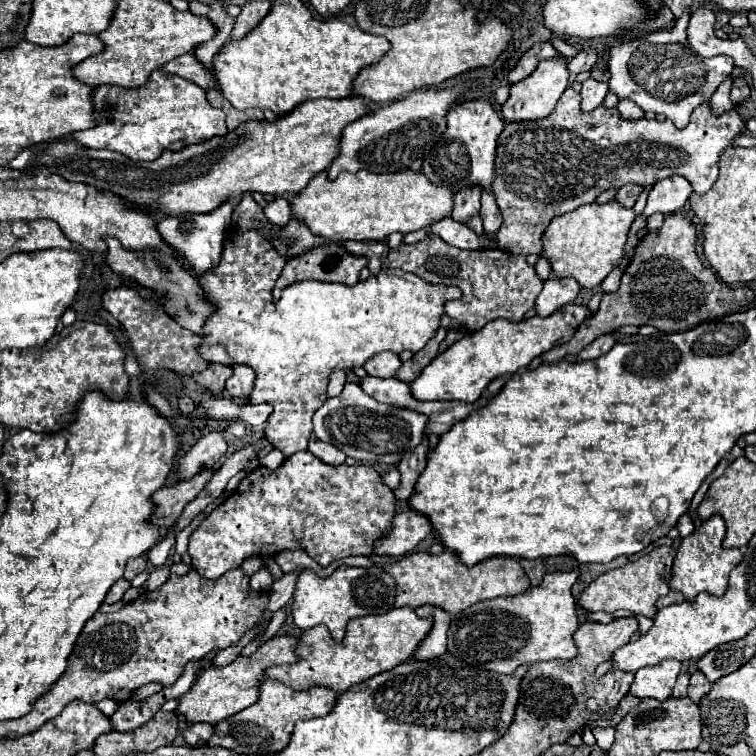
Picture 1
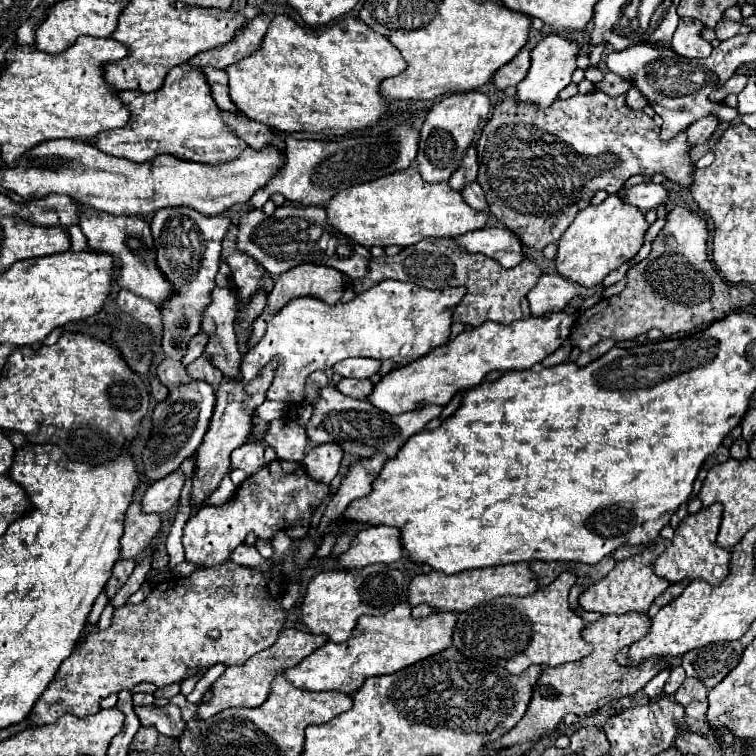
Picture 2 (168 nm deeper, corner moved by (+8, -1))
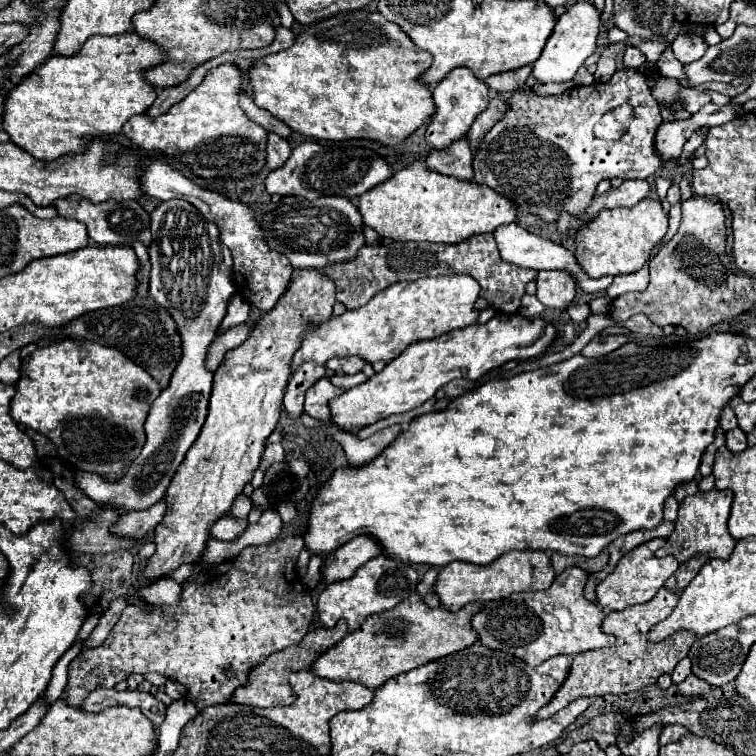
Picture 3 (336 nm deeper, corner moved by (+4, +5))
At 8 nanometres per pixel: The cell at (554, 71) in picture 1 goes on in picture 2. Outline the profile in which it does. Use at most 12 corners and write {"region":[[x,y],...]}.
{"region":[[549,34],[531,50],[517,100],[547,108],[571,82],[577,44]]}

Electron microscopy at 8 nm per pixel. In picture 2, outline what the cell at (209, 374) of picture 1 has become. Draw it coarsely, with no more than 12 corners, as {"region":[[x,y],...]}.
{"region":[[201,354],[187,366],[193,380],[207,382],[213,390],[223,382],[221,370]]}

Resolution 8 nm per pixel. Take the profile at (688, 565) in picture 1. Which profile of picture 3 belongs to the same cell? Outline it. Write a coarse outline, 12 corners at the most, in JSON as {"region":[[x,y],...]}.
{"region":[[709,490],[679,504],[661,558],[727,558],[731,490]]}

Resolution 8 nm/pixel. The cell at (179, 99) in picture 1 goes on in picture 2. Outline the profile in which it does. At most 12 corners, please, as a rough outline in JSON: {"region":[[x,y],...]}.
{"region":[[175,66],[157,92],[117,92],[131,118],[107,154],[217,164],[247,146],[203,74]]}

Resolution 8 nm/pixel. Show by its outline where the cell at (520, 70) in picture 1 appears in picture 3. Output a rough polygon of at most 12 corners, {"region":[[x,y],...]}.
{"region":[[532,65],[495,74],[485,84],[497,92],[515,92],[525,88]]}

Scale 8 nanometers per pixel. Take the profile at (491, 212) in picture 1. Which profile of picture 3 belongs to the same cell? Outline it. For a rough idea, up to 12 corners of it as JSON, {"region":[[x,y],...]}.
{"region":[[467,136],[429,150],[425,164],[439,174],[473,180]]}

